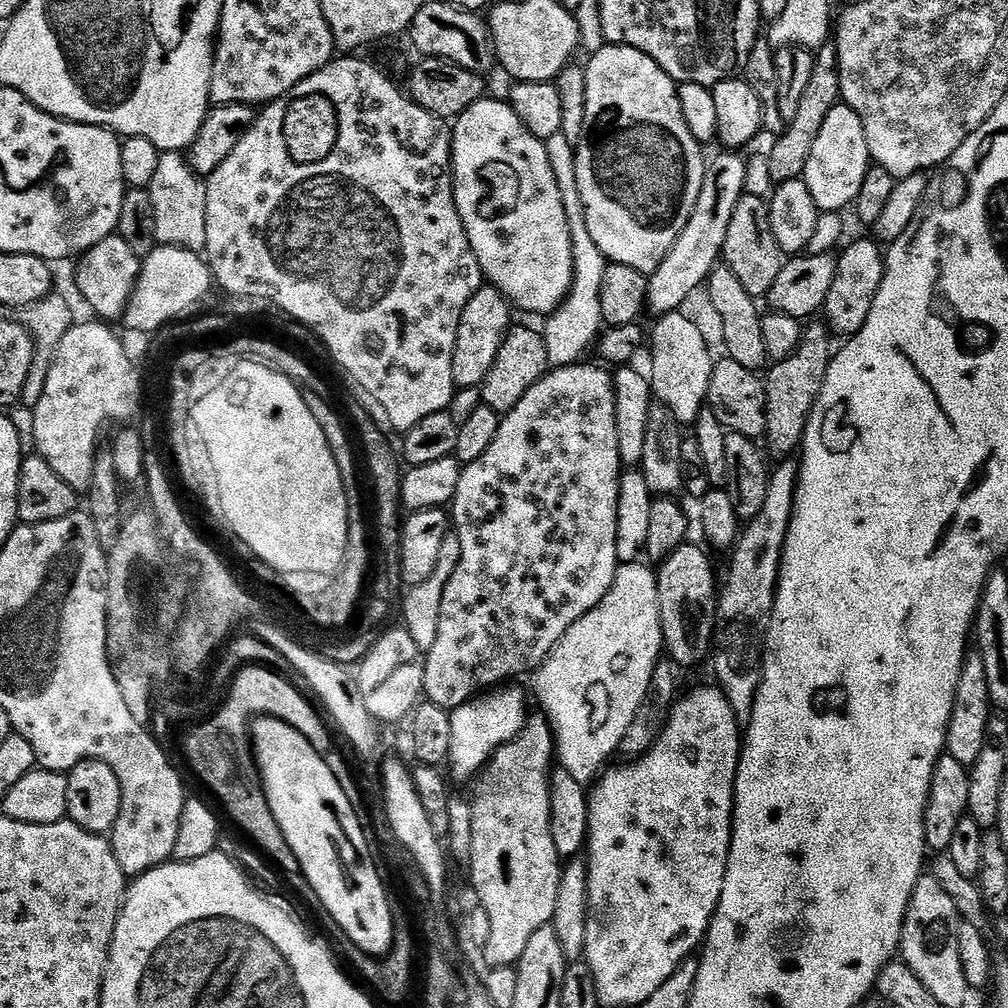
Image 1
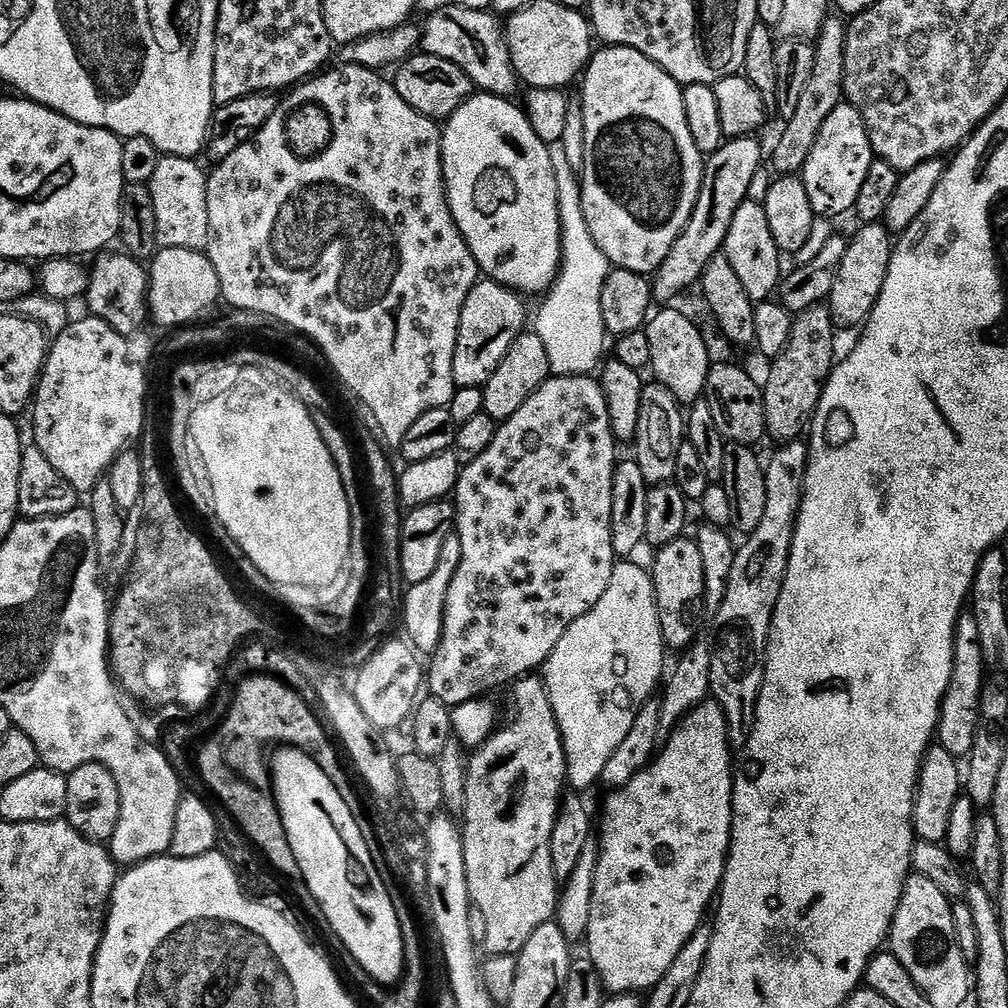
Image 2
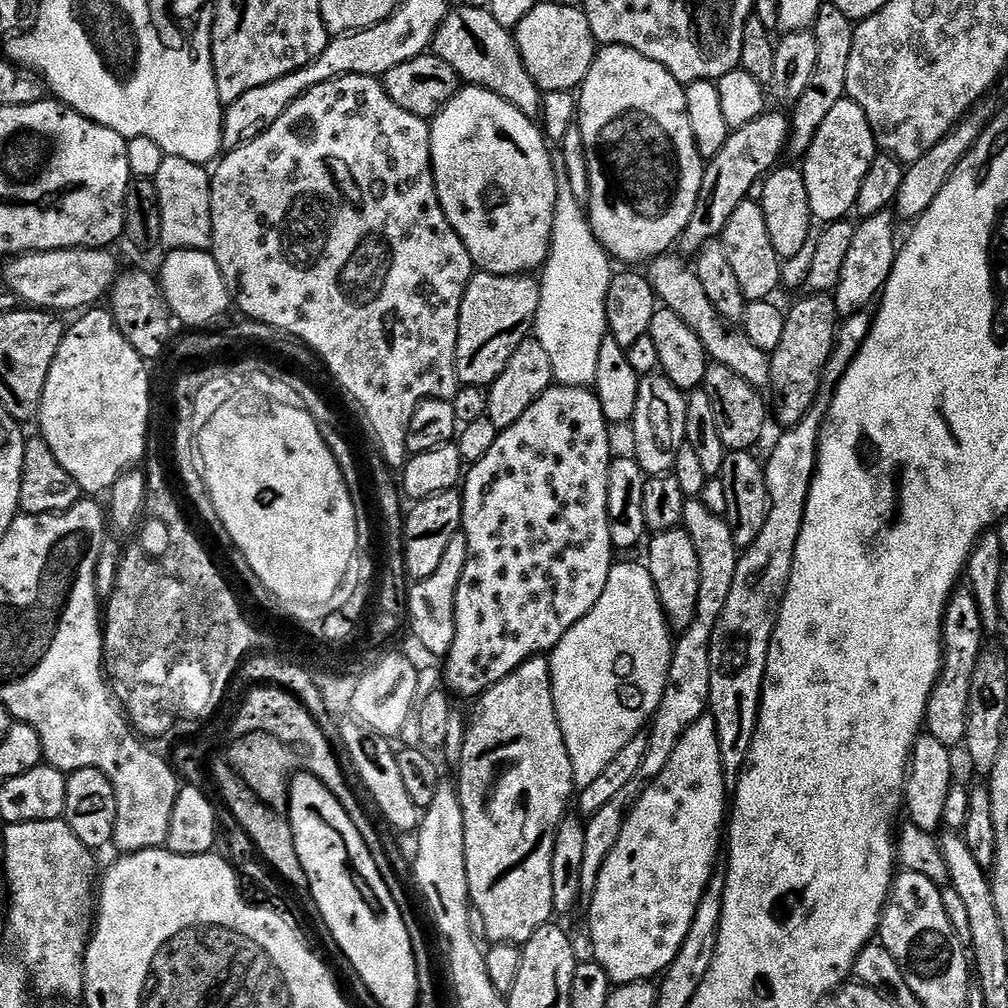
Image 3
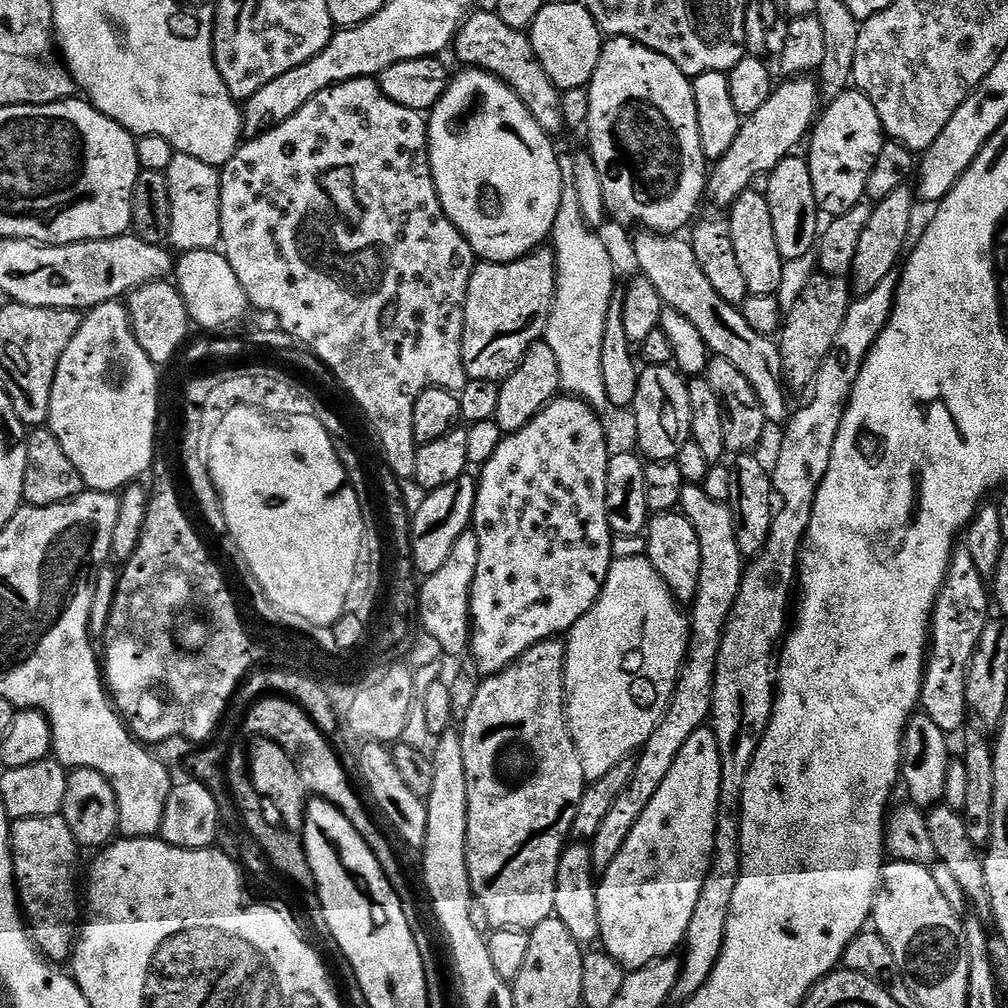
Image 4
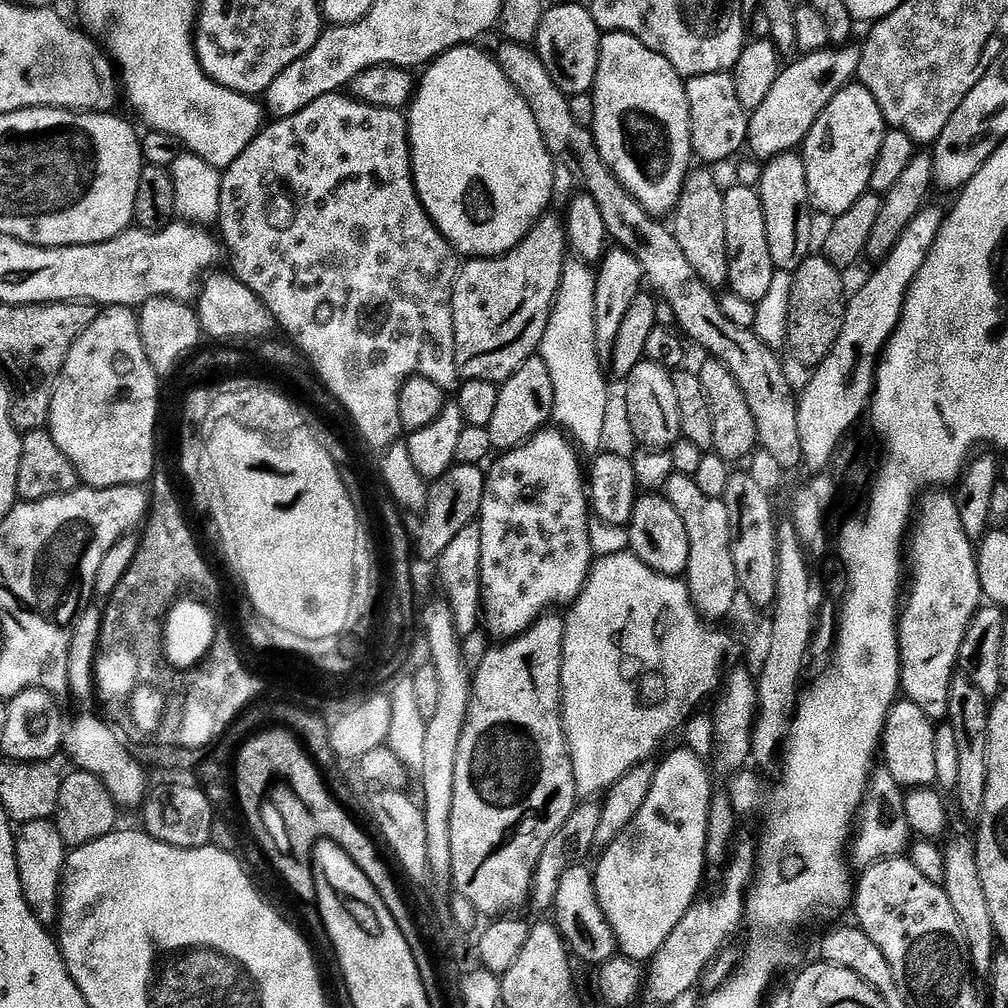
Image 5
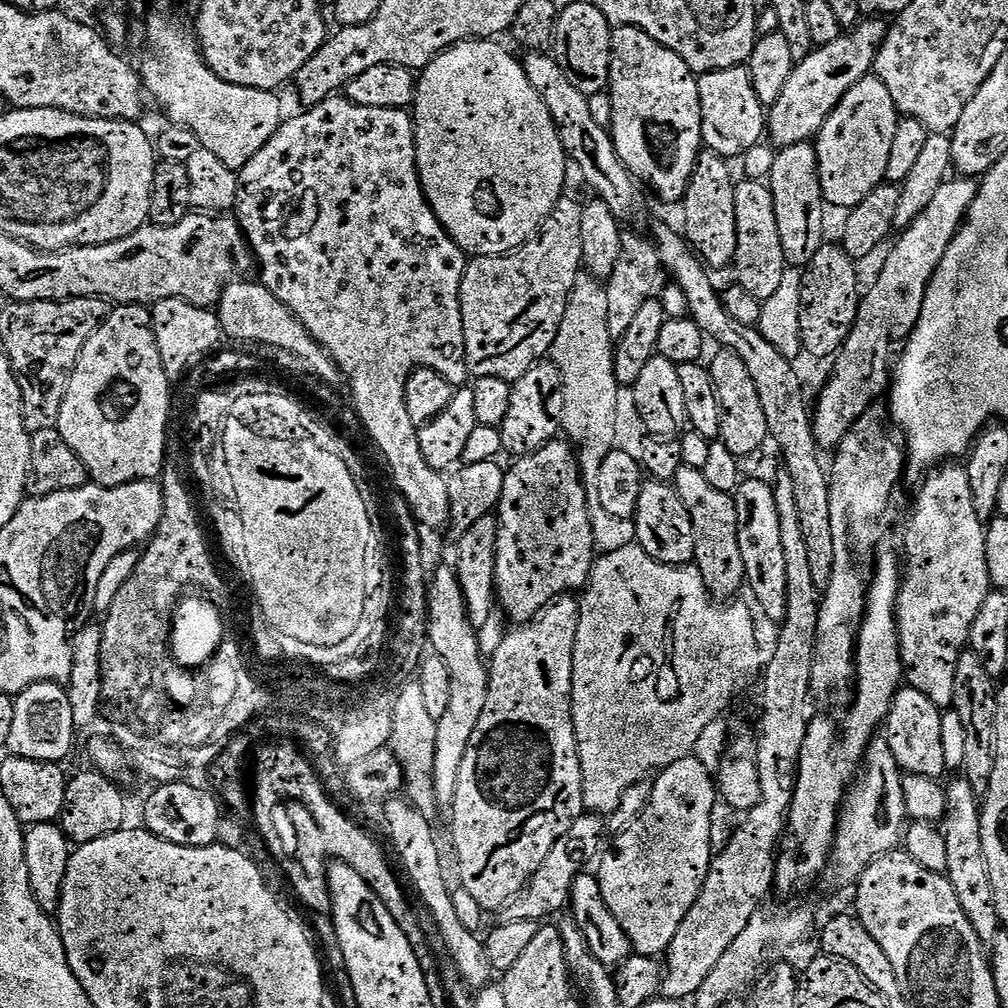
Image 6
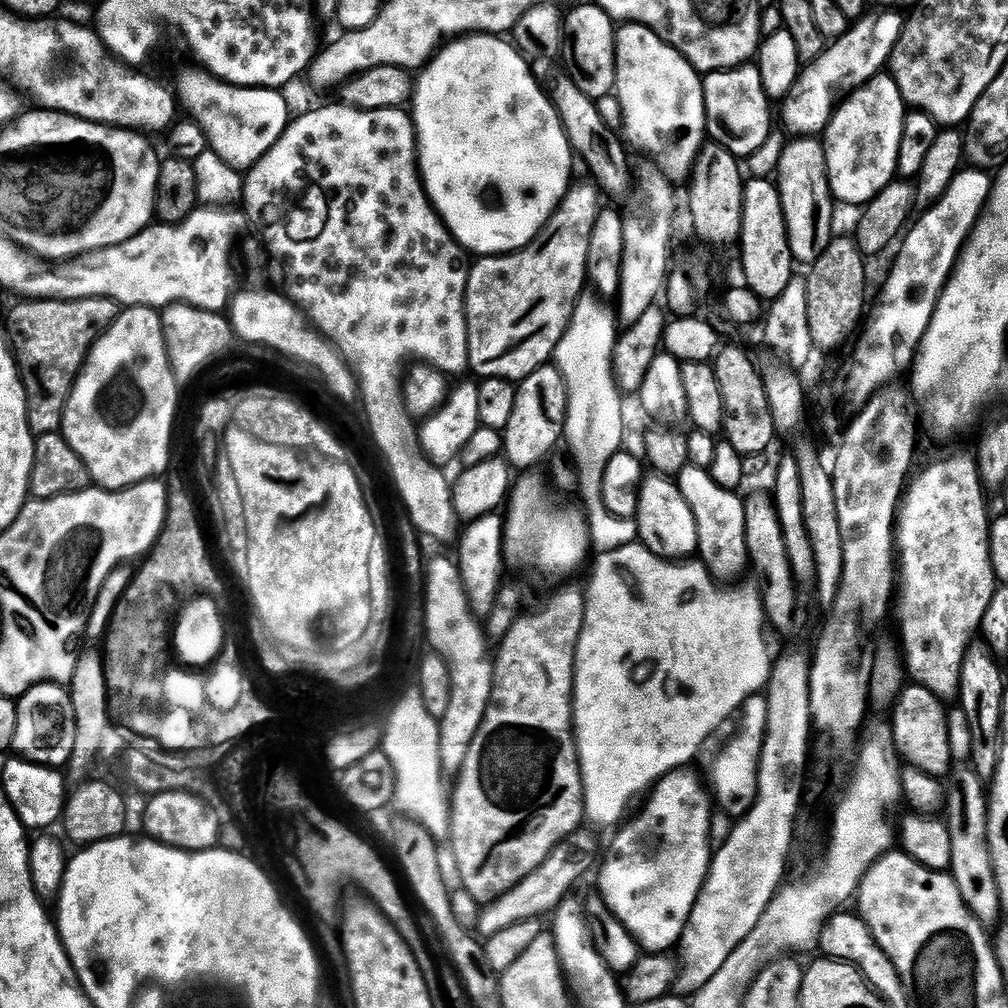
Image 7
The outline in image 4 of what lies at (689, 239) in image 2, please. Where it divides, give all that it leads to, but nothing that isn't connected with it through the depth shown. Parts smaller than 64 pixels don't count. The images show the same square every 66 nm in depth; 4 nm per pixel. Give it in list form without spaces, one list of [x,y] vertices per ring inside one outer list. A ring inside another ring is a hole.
[[[788,78],[785,84],[775,89],[766,106],[762,106],[750,117],[743,121],[740,136],[736,145],[715,161],[713,170],[706,180],[706,196],[712,199],[723,210],[731,209],[736,199],[753,187],[752,179],[756,171],[767,174],[778,166],[786,157],[793,155],[800,143],[805,143],[818,113],[821,111],[822,93],[817,81],[812,78]]]

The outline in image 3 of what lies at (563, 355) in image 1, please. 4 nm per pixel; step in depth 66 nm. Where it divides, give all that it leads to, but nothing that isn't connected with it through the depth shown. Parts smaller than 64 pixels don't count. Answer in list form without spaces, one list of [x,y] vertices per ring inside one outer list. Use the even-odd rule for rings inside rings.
[[[553,155],[552,165],[556,175],[554,226],[548,258],[538,276],[540,302],[534,339],[542,342],[546,354],[550,354],[555,383],[583,388],[595,385],[598,350],[602,350],[602,342],[609,335],[606,294],[610,290],[614,267],[610,253],[600,245],[599,238],[590,226],[585,205],[578,202],[570,187],[563,155]]]

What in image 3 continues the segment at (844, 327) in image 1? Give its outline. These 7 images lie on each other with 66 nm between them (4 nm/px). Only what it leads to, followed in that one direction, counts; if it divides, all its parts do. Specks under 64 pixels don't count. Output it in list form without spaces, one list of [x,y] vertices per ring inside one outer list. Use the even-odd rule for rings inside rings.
[[[891,211],[879,212],[873,216],[863,217],[856,224],[854,242],[850,242],[850,251],[846,253],[842,274],[834,289],[836,310],[841,317],[852,316],[855,312],[862,311],[863,308],[870,307],[869,309],[871,309],[883,293],[886,282],[892,273],[898,251],[896,224],[892,221],[892,216]]]

